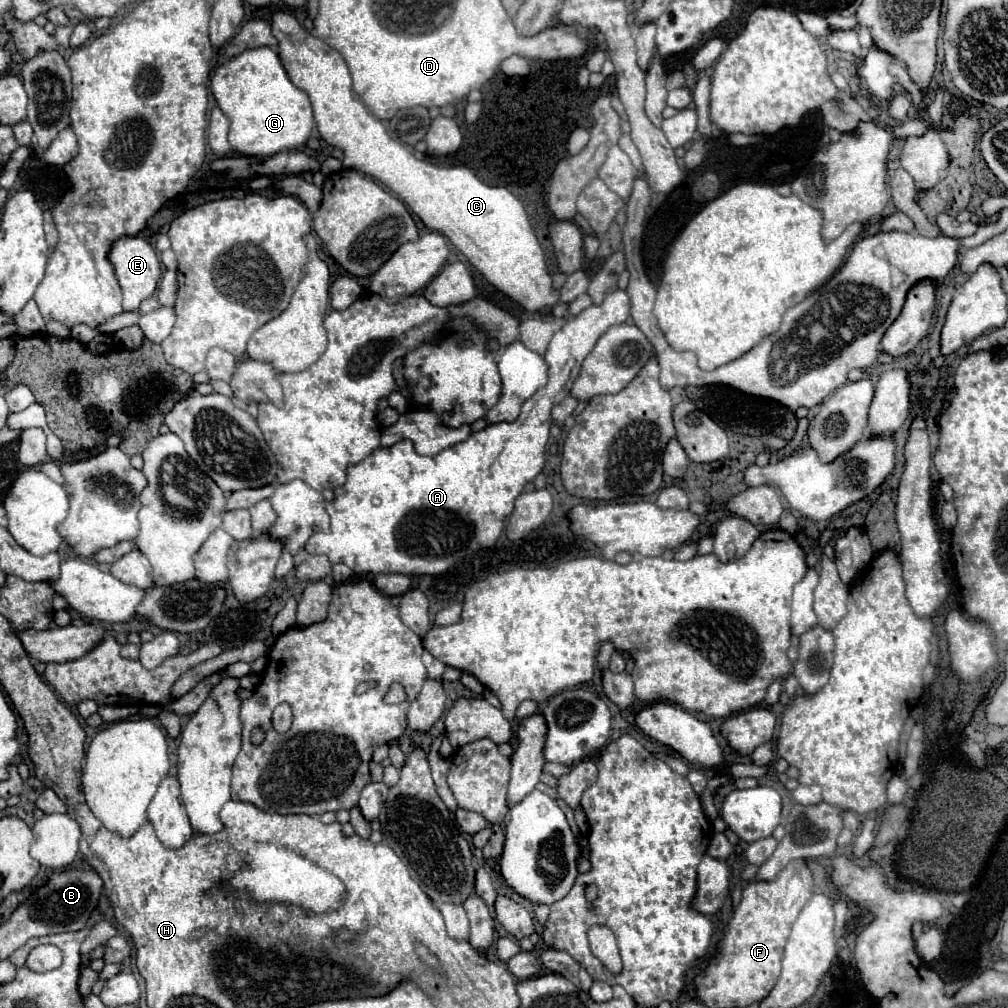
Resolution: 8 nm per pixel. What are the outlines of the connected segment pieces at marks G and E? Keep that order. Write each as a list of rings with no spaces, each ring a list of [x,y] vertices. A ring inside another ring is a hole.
[[[248,49],[220,65],[210,79],[210,89],[218,107],[230,119],[228,141],[234,151],[248,157],[272,157],[280,151],[298,149],[310,139],[314,125],[310,99],[290,81],[274,49]]]
[[[118,237],[112,243],[110,251],[108,251],[108,261],[112,263],[114,273],[116,273],[116,279],[118,279],[120,287],[122,287],[122,293],[124,293],[124,309],[126,311],[136,311],[138,305],[156,291],[158,279],[162,275],[162,265],[160,265],[158,253],[142,237]]]

